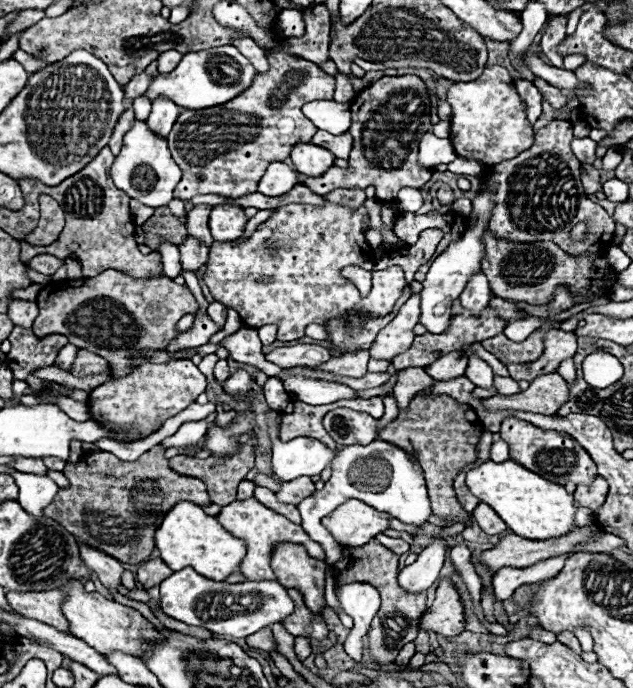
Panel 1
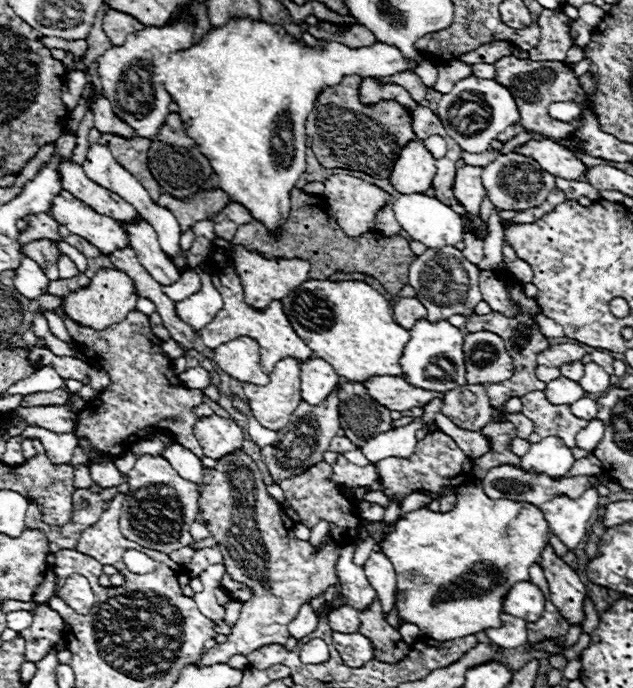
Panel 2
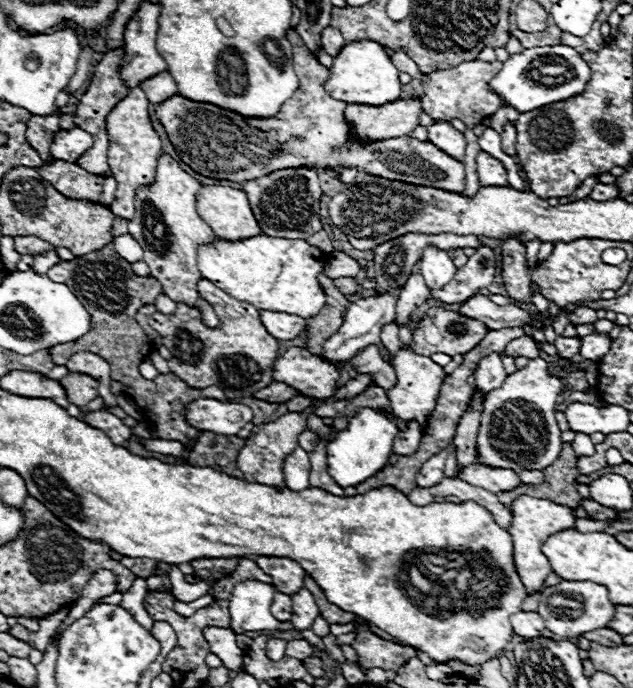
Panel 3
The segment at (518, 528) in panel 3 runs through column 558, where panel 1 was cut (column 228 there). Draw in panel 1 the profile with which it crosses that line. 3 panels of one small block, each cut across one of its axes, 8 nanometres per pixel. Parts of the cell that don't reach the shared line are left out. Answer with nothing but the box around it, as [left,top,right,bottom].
[218,498,324,580]

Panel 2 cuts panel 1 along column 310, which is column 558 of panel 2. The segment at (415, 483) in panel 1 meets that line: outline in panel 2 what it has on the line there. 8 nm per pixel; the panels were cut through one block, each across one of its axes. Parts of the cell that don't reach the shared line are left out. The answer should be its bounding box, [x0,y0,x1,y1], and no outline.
[540,488,600,550]

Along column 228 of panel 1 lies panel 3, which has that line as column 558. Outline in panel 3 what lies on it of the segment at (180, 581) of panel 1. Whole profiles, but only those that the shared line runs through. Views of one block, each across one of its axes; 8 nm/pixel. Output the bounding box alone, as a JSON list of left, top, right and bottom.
[538,580,614,638]

